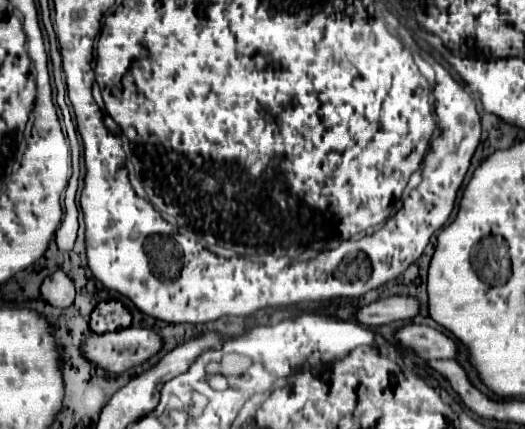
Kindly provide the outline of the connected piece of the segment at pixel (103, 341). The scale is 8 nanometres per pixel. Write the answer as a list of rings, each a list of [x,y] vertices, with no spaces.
[[[128,327],[124,331],[114,331],[114,333],[104,333],[104,335],[92,333],[90,337],[86,337],[82,341],[80,353],[96,367],[120,375],[120,373],[126,373],[126,371],[146,363],[150,357],[154,357],[158,351],[162,351],[162,347],[164,347],[164,339],[156,331],[144,329],[144,327]]]

